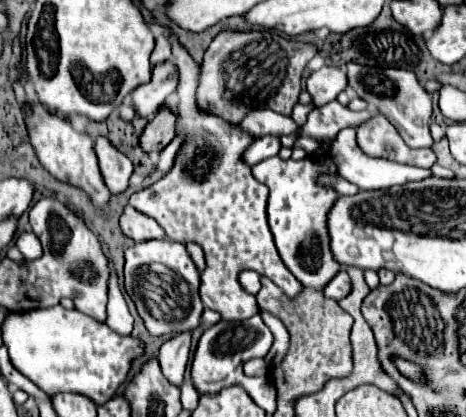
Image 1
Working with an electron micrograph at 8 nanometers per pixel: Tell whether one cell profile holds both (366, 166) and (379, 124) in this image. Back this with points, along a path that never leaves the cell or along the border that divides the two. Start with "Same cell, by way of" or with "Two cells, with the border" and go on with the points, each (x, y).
Two cells, with the border (357, 128), (355, 140), (358, 147), (366, 155), (370, 157), (383, 157), (384, 159), (403, 163), (404, 165), (430, 169)

